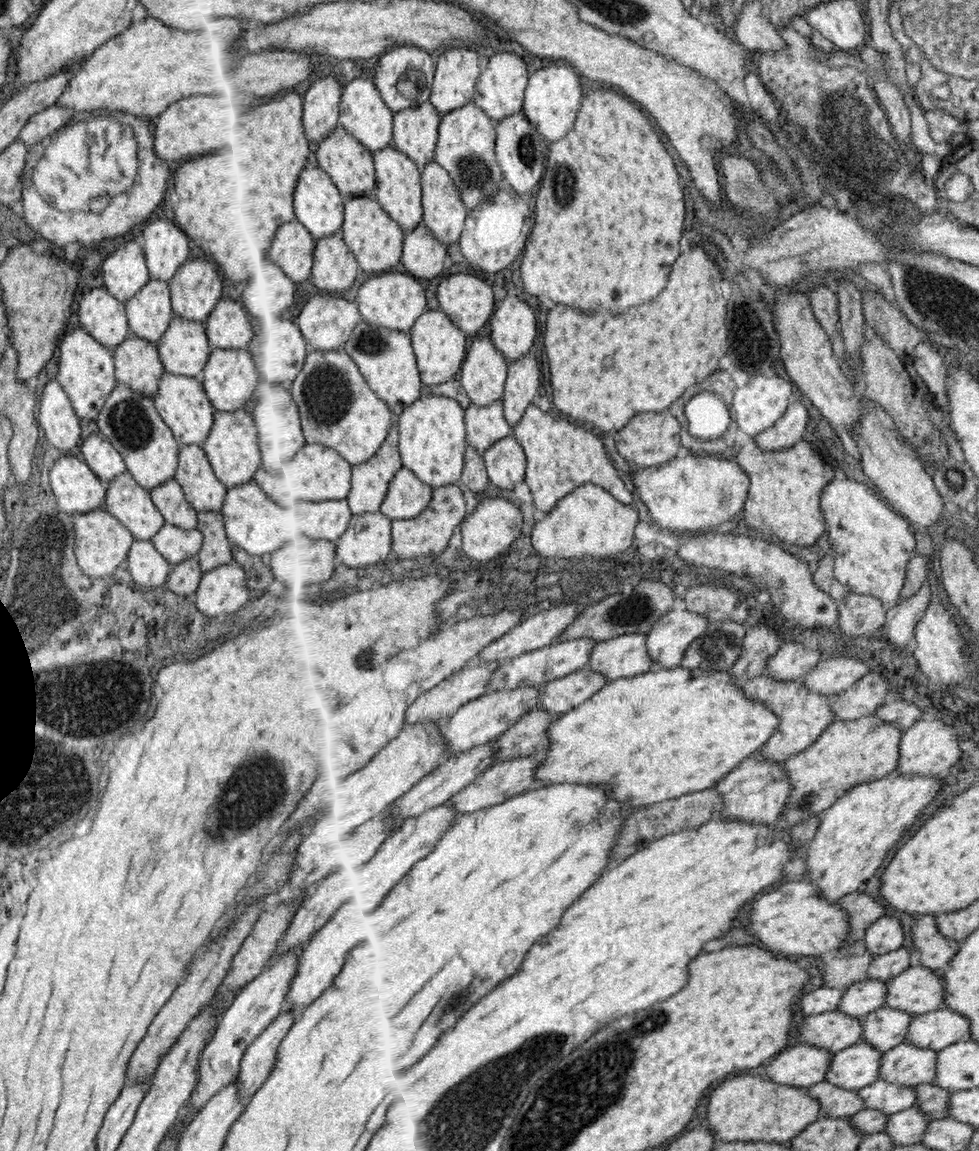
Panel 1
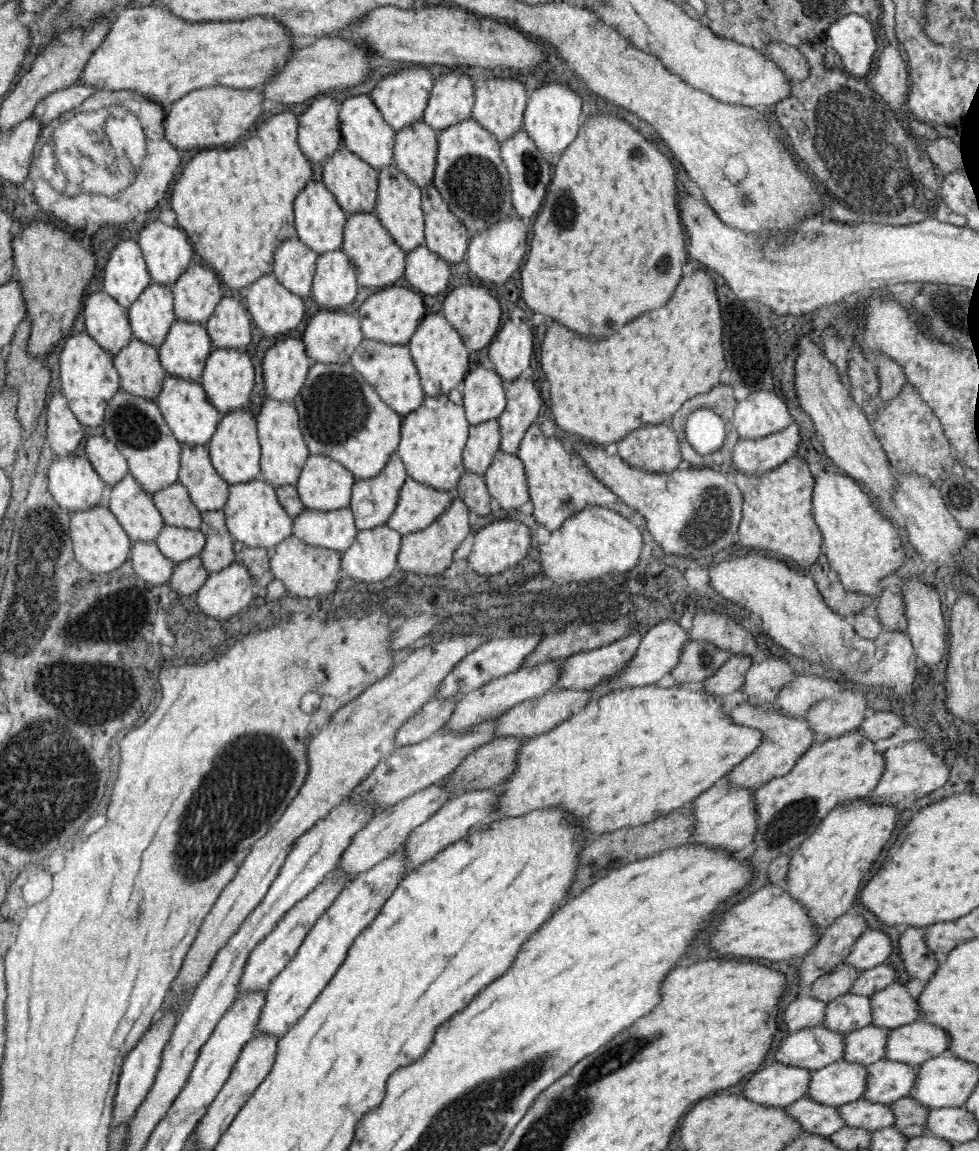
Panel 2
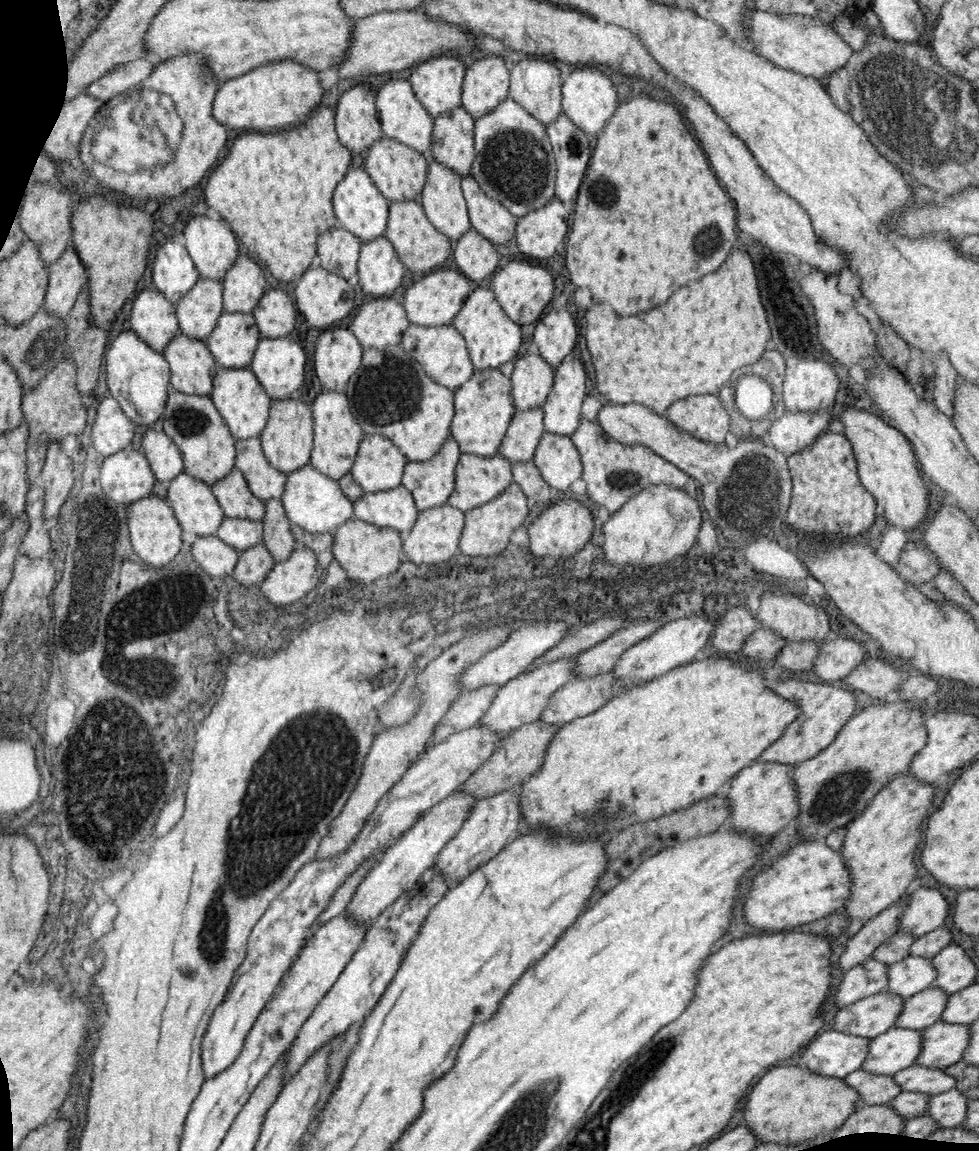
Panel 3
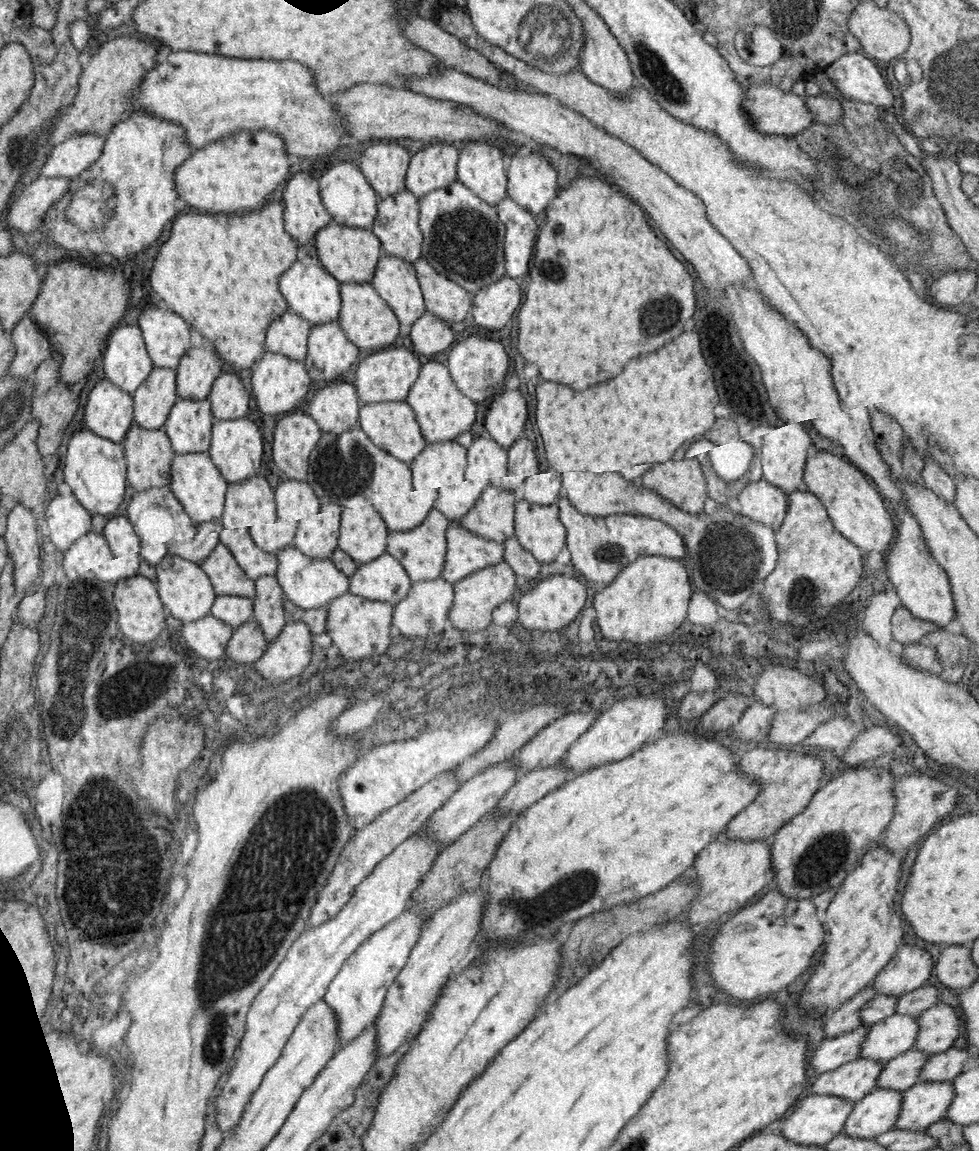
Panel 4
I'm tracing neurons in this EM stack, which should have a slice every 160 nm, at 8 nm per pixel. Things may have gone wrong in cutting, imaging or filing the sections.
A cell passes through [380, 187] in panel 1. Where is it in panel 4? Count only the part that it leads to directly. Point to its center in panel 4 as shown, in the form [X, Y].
[395, 282]

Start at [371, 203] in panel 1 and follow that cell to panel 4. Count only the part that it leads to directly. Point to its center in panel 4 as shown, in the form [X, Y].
[371, 325]

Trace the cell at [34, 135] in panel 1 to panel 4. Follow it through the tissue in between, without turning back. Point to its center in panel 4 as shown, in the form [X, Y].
[69, 160]

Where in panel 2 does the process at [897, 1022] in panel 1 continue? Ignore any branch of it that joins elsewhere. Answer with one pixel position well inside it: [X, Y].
[865, 1046]

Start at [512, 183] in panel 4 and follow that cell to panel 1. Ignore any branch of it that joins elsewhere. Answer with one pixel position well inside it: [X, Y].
[552, 97]

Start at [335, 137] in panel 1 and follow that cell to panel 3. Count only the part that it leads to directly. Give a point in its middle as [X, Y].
[400, 172]

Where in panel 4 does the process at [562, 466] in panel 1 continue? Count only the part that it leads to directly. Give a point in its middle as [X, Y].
[599, 548]

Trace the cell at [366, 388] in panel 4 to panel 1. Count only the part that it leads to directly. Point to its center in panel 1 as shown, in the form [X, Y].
[394, 302]

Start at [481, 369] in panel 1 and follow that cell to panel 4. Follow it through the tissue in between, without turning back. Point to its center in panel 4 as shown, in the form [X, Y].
[486, 466]

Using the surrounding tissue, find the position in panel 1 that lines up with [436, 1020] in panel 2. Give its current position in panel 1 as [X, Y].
[435, 1013]

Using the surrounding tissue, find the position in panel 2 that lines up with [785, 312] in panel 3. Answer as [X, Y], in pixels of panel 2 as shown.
[738, 352]

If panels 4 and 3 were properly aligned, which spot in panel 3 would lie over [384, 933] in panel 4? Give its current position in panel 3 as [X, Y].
[388, 866]

